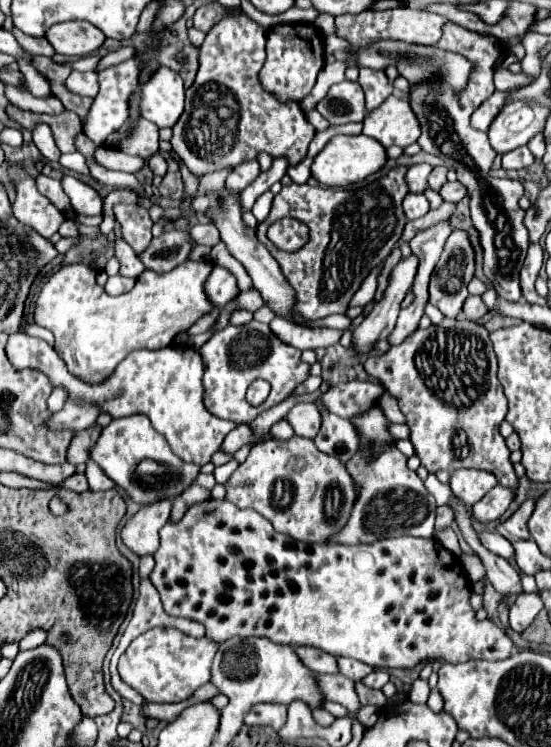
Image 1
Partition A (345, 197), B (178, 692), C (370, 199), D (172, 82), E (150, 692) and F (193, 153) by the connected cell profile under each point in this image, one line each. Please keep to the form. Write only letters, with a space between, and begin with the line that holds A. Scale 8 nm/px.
A C
B E
D
F

